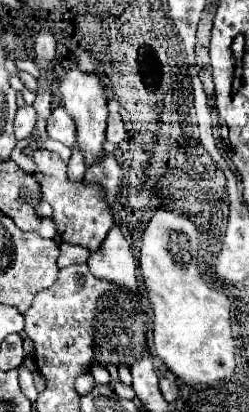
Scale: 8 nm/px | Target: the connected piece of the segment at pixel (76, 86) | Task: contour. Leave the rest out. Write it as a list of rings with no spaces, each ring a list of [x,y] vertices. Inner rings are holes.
[[[77,66],[69,68],[59,82],[59,92],[61,92],[61,102],[67,108],[67,112],[73,116],[77,124],[77,146],[85,154],[85,162],[91,162],[91,158],[99,158],[105,154],[105,126],[107,126],[107,98],[103,84],[99,76],[81,72]]]

